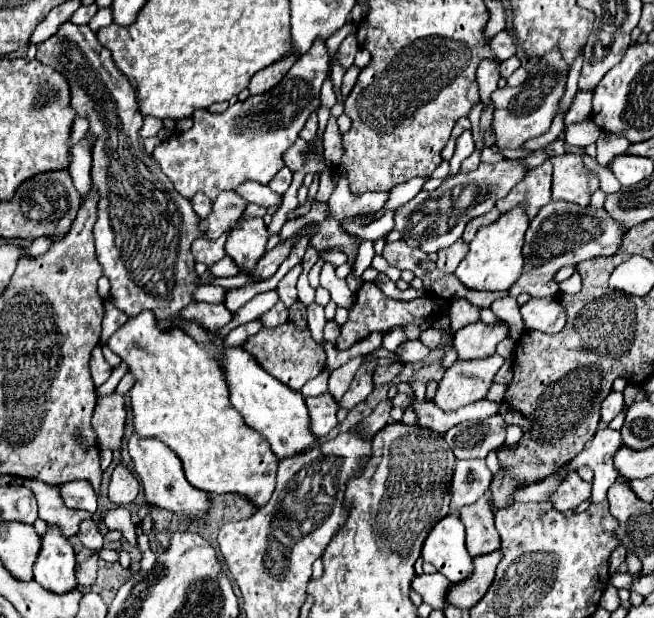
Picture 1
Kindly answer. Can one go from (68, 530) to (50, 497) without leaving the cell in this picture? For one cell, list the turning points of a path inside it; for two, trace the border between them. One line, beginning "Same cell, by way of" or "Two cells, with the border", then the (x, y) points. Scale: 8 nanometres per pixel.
Same cell, by way of (68, 529), (45, 512)

